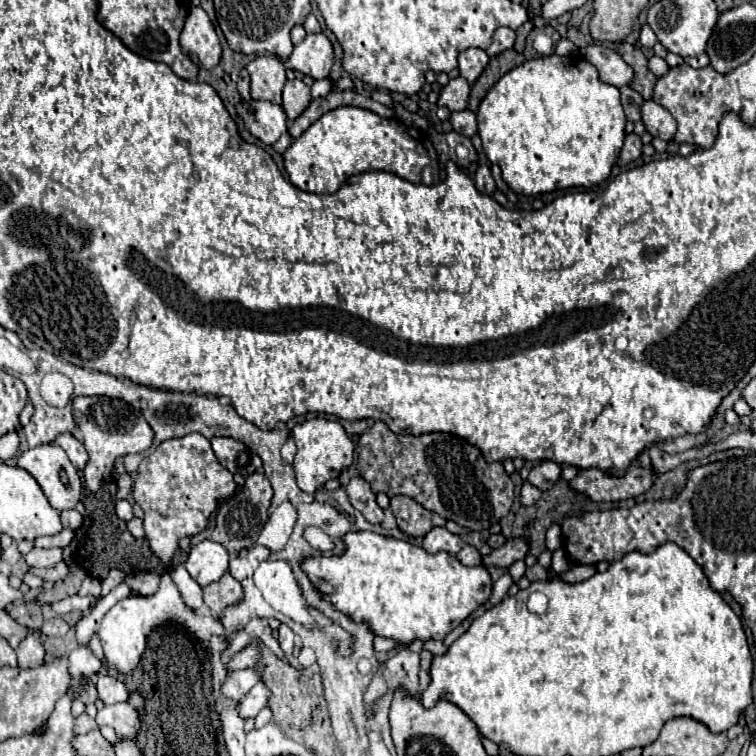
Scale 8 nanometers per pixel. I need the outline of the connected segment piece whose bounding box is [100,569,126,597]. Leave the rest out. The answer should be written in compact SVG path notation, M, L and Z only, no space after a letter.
M112 569L110 571L110 575L102 581L102 593L100 593L100 597L104 597L104 595L108 595L118 583L122 583L126 579L126 575L122 573L122 571L118 571L118 569Z

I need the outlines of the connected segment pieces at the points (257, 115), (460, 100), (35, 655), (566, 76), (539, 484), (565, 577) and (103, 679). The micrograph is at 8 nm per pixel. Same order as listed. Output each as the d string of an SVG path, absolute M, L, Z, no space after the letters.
M240 101L236 105L236 111L248 125L250 133L266 145L274 145L278 137L288 129L288 117L282 105L270 101Z
M462 77L450 79L446 87L442 87L438 105L448 107L450 111L464 111L468 105L468 95L470 95L470 85Z
M34 635L24 639L20 643L20 647L16 649L16 653L18 653L18 667L22 667L22 669L30 669L30 667L36 667L36 665L44 663L42 641Z
M550 55L550 57L538 57L538 59L530 59L526 63L522 63L520 67L514 67L512 71L508 71L490 91L488 95L482 99L480 109L478 109L478 135L482 137L482 147L484 153L488 157L490 163L500 165L502 169L502 179L510 185L510 189L514 189L516 193L522 195L538 195L538 193L550 193L554 189L568 189L568 187L590 187L590 185L598 185L600 181L608 179L612 173L612 167L618 159L618 153L622 149L624 137L626 137L626 115L624 109L620 105L620 91L612 85L606 85L598 79L598 69L586 61L584 57L558 57L558 55Z
M542 461L528 473L528 483L540 491L550 489L560 479L560 465L554 461Z
M574 565L566 573L562 573L560 577L566 583L580 583L580 581L590 579L594 573L596 573L596 565Z
M100 675L98 697L104 701L104 705L122 703L122 701L128 701L128 689L120 679L110 677L110 675Z

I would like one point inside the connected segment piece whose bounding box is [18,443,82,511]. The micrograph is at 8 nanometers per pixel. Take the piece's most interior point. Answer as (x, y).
(48, 464)

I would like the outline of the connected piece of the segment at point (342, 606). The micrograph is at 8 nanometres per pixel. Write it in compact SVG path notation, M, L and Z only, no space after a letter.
M372 531L348 533L344 537L346 553L340 557L314 557L302 563L302 569L308 573L312 583L326 595L326 599L342 613L350 615L356 621L368 621L376 635L392 637L402 645L412 643L414 639L444 639L454 627L458 627L466 617L478 611L492 593L492 577L484 565L466 567L450 553L426 553L422 547L412 545L402 539L382 537Z

